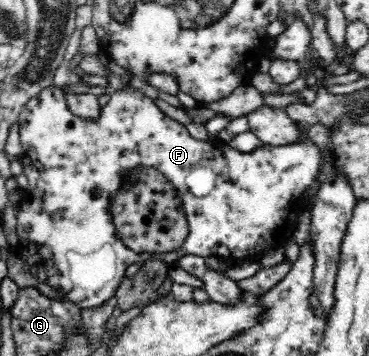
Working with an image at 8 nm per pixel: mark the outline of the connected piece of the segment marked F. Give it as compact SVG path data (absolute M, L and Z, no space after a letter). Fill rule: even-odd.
M127 84L126 88L121 88L119 91L110 93L111 100L105 107L101 109L101 117L97 123L86 123L83 119L76 117L73 113L70 113L68 109L66 97L61 88L47 87L43 89L36 97L33 97L24 107L23 112L19 113L19 134L21 135L20 142L23 146L23 153L20 157L24 172L28 177L28 187L25 189L25 195L21 198L17 219L17 235L19 235L19 241L16 246L16 251L26 264L25 269L32 273L40 282L47 283L60 290L61 293L66 293L69 302L73 302L79 308L83 307L99 307L101 303L105 303L107 299L114 297L117 287L119 287L121 281L125 275L125 269L128 265L133 263L139 263L143 265L147 262L161 261L173 266L177 264L178 260L184 255L200 255L201 257L211 257L212 255L221 256L225 259L228 255L235 258L243 259L259 259L263 254L282 247L288 240L293 238L293 232L297 229L297 219L295 218L294 207L297 205L297 201L302 199L305 191L313 185L315 177L320 171L320 151L315 143L307 137L307 131L303 131L305 139L302 142L297 142L295 145L287 145L283 147L275 147L271 145L263 145L259 149L255 149L252 153L241 153L235 149L232 149L228 144L221 142L205 142L205 140L193 139L187 132L187 129L169 119L167 115L164 115L154 101L147 97L141 88L135 88ZM138 166L147 166L149 168L155 168L160 173L164 174L172 184L173 187L178 189L178 194L182 197L182 202L189 220L189 237L185 240L183 246L179 249L169 251L167 253L153 253L153 254L136 254L131 251L121 240L117 238L116 228L113 226L111 215L111 203L113 203L113 193L119 189L121 185L121 175L133 170Z

